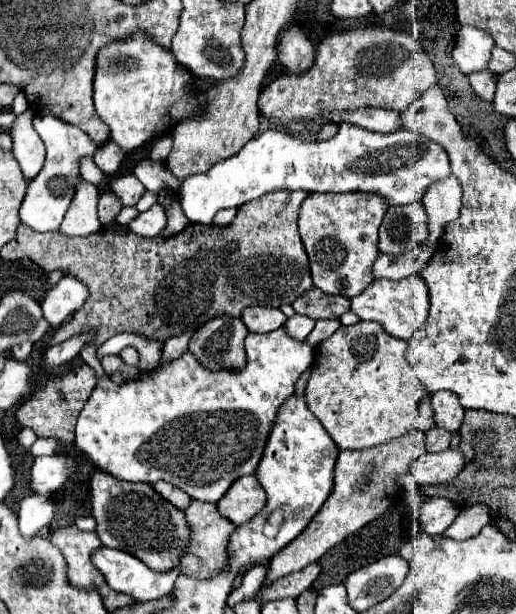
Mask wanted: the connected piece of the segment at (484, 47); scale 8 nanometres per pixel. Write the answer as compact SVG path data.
M465 25L459 31L457 45L453 49L453 59L465 75L487 69L487 61L493 49L493 37L477 27Z

